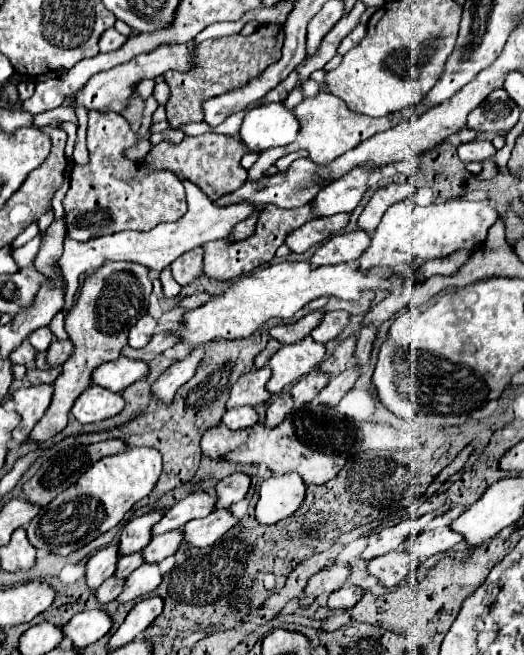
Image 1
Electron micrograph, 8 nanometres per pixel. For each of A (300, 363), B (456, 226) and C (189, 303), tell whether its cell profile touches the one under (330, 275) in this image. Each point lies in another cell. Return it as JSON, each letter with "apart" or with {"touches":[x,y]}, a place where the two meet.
{"A":"apart","B":{"touches":[370,268]},"C":{"touches":[200,305]}}

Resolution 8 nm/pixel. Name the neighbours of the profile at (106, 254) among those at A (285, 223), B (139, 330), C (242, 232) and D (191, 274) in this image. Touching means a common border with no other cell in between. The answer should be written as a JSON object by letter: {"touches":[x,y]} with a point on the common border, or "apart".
{"A":{"touches":[215,239]},"B":"apart","C":{"touches":[241,221]},"D":{"touches":[185,253]}}

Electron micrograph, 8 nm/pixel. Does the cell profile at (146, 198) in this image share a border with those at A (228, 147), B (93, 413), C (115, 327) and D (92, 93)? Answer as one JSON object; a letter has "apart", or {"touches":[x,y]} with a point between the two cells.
{"A":{"touches":[163,169]},"B":"apart","C":"apart","D":{"touches":[105,110]}}

